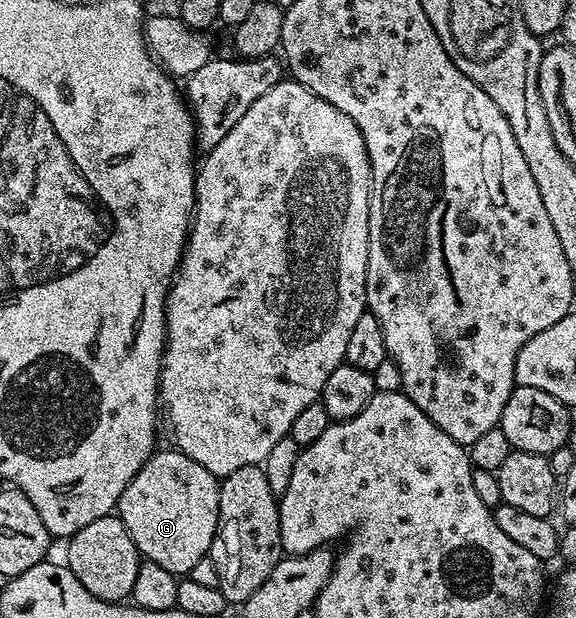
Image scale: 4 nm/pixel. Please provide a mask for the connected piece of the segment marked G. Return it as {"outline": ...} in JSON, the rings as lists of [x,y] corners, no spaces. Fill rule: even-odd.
{"outline":[[[175,448],[160,452],[153,452],[122,491],[118,516],[143,560],[158,563],[158,567],[177,575],[188,575],[194,563],[211,554],[218,527],[220,481],[202,463],[194,463]]]}

